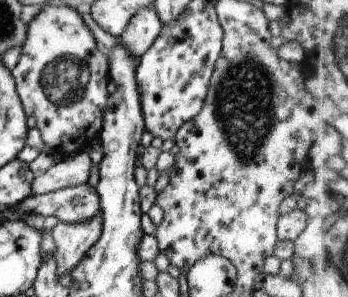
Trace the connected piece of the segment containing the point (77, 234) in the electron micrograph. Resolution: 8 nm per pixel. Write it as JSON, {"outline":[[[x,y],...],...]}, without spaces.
{"outline":[[[101,213],[88,221],[80,221],[74,225],[57,223],[50,229],[54,241],[53,257],[56,264],[56,279],[70,273],[84,254],[98,241],[102,229]]]}

